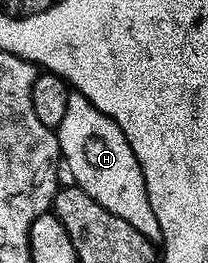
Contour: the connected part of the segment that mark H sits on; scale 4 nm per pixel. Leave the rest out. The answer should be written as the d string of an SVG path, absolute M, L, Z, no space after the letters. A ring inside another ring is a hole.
M73 93L69 96L67 117L63 117L63 125L56 128L56 132L57 140L61 142L63 161L75 173L77 186L99 201L103 209L115 213L115 217L123 217L127 225L139 229L143 237L160 240L159 221L155 221L155 213L147 197L141 166L117 122L99 113L87 97Z

